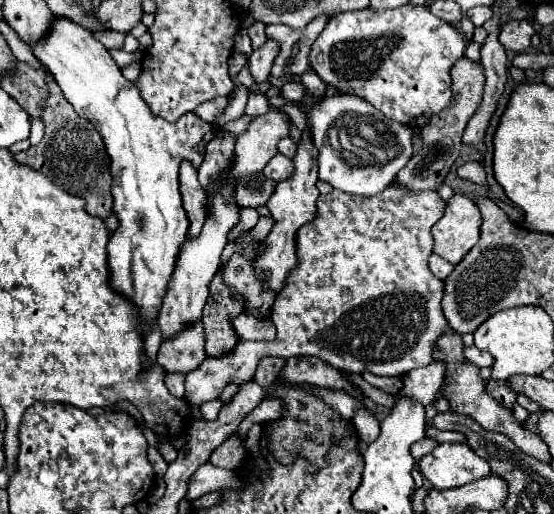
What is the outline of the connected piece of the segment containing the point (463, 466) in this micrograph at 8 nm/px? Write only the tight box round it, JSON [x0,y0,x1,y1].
[420,443,488,489]

